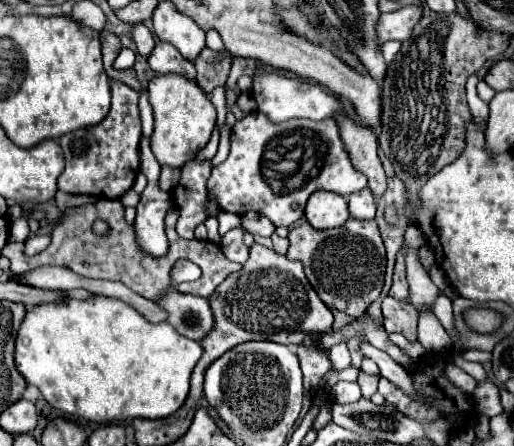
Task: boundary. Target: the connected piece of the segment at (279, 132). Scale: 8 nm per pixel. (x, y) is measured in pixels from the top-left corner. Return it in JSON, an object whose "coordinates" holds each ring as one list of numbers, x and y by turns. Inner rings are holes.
{"coordinates":[[261,111,247,113,241,121,235,123,231,129,231,151,229,157,213,167,207,189,217,199,219,207,223,211,243,215,247,211,259,211,265,217,273,221,275,227,289,227,297,223,303,217,305,203,311,193,315,191,333,191,337,195,349,197,355,191,361,191,367,187,367,177,359,171,355,171,347,149,343,147,343,141,339,137,339,127,333,119,323,121,311,121,311,119,289,119,283,123,271,123,267,115,261,115]]}

